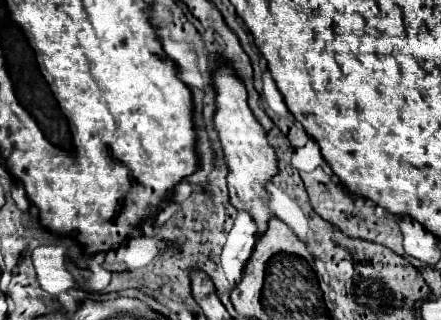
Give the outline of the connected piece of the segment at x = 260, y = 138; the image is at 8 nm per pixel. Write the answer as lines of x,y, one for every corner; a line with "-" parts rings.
219,66
213,76
213,84
217,90
217,98
215,98
217,112
215,112
213,122
219,132
221,146
223,146
225,158
227,158
227,166
229,166
227,184
229,184
231,204
237,210
247,212
253,218
253,222
257,224
257,234
263,236
269,220
273,218
273,212
269,208
267,182
271,182
271,178
279,172
277,154
271,148
271,144
267,142
267,132
263,130
263,126
257,122
257,118
249,110
247,90
245,90
243,82
237,78
237,74
231,70
231,66

